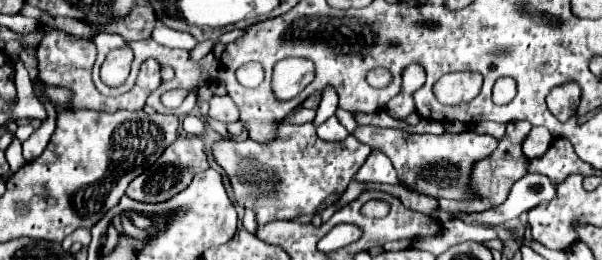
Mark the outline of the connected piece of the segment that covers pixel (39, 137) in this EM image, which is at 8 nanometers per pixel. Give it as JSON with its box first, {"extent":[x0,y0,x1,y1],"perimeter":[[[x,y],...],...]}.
{"extent":[22,101,56,161],"perimeter":[[[42,101],[42,103],[44,103],[46,109],[48,109],[48,119],[40,125],[40,129],[36,129],[36,133],[34,133],[28,141],[22,143],[22,153],[24,153],[24,159],[26,159],[26,161],[34,161],[34,159],[44,151],[44,147],[46,147],[50,135],[54,133],[56,111],[54,111],[54,107],[48,105],[46,101]]]}

